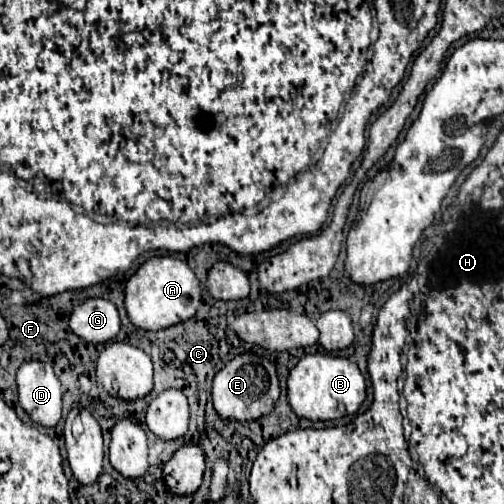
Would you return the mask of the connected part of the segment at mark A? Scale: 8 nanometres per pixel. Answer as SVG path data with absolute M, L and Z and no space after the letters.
M172 256L146 260L126 282L126 312L134 326L142 330L162 330L190 320L202 302L200 280L194 270Z

